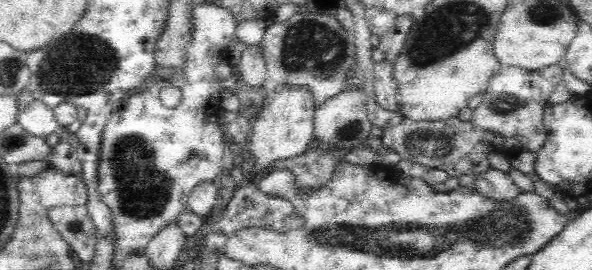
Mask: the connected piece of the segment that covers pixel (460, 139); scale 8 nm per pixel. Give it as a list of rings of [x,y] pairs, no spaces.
[[[402,118],[398,126],[389,128],[381,138],[383,146],[392,147],[400,154],[401,160],[418,163],[429,170],[439,170],[446,173],[449,178],[470,175],[472,179],[478,180],[492,167],[492,153],[500,151],[510,161],[516,151],[506,143],[504,135],[492,132],[482,132],[474,129],[472,123],[462,121],[458,118],[446,119],[445,121],[410,121]]]

